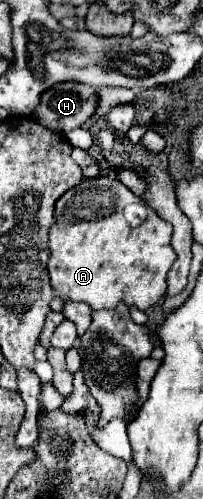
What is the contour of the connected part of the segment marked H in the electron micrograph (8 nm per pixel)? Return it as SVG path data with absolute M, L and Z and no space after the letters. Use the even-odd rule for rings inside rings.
M62 82L40 94L40 104L34 110L34 118L52 128L54 132L68 134L74 128L82 128L94 116L98 108L96 86L82 82Z

